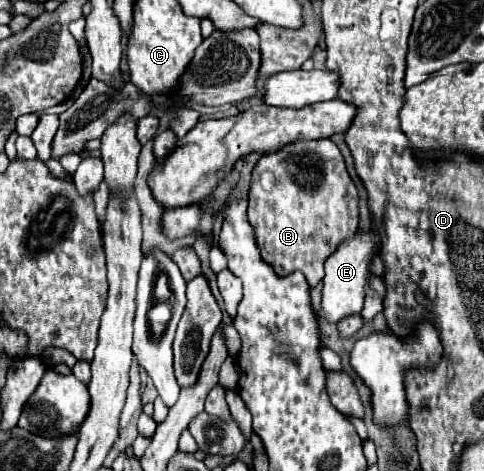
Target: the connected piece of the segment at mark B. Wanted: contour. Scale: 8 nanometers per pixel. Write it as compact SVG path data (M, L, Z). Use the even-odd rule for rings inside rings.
M317 139L317 141L295 141L285 145L281 151L275 153L267 153L259 159L257 167L253 169L253 179L251 179L251 191L249 191L249 223L255 229L257 235L257 245L261 249L263 259L273 267L273 271L277 271L279 275L289 275L293 271L301 271L307 279L307 283L311 287L315 287L321 279L323 279L323 263L327 261L327 257L339 247L339 243L347 241L351 235L355 235L355 231L359 229L359 195L357 195L357 187L351 181L347 169L345 169L345 161L341 151L337 149L337 145L331 139Z

